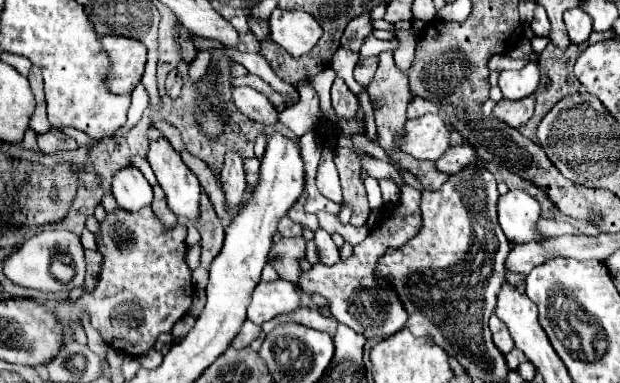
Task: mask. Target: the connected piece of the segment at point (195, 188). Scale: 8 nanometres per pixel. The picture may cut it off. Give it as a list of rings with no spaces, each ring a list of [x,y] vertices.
[[[159,138],[149,144],[147,160],[167,196],[169,208],[179,218],[195,224],[199,216],[201,186],[197,176],[183,164],[181,154],[171,146],[167,138]]]

